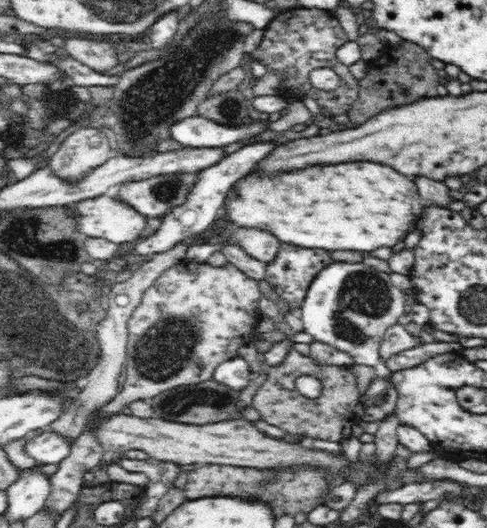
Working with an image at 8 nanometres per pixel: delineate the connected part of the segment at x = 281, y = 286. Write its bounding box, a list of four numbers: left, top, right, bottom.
[265,245,334,309]

